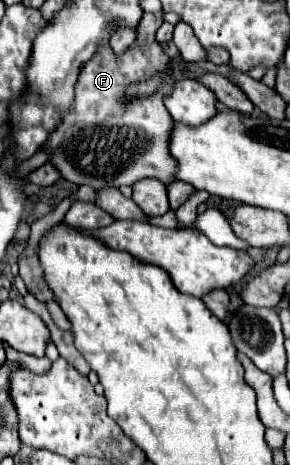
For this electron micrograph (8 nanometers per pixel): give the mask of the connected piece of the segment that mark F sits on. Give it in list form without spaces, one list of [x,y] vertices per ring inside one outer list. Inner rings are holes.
[[[158,43],[142,47],[130,45],[122,55],[114,55],[110,47],[100,47],[96,51],[80,73],[72,111],[64,115],[60,127],[46,141],[46,149],[52,155],[50,161],[66,181],[74,185],[90,185],[94,189],[132,185],[146,177],[174,181],[176,161],[168,153],[172,117],[162,103],[162,95],[170,91],[172,81],[146,99],[126,101],[122,97],[130,83],[162,73],[168,63],[170,57],[164,55]]]

